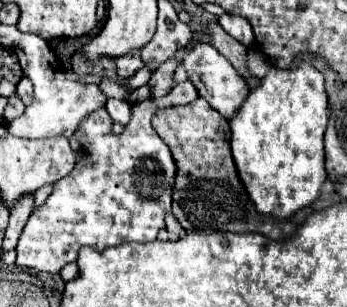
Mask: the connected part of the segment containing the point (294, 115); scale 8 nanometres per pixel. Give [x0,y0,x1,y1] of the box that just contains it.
[229,63,329,221]

